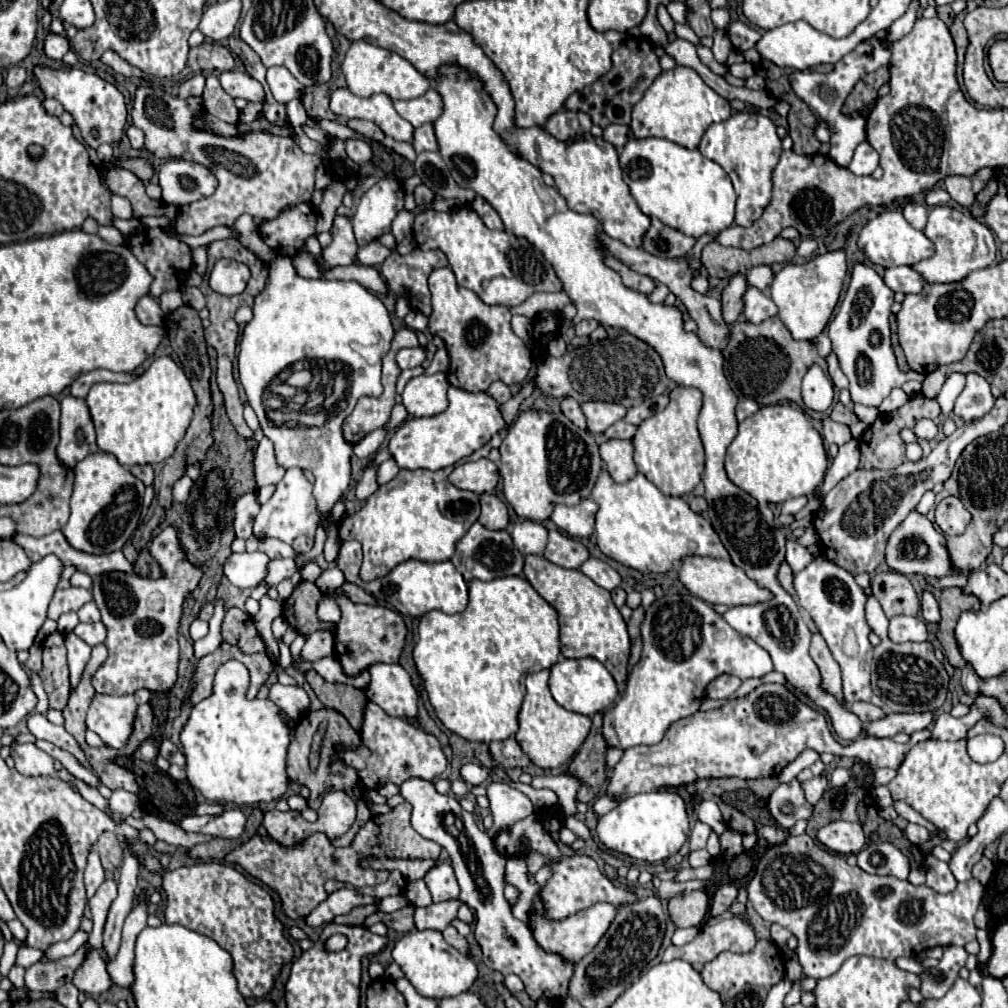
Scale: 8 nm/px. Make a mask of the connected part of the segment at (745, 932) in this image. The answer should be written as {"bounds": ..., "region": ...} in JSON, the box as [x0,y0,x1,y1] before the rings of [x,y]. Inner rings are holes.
{"bounds":[663,918,757,972],"region":[[[725,918],[713,926],[703,926],[699,934],[685,946],[669,946],[663,954],[663,962],[671,962],[675,958],[687,960],[697,972],[705,966],[705,962],[713,960],[717,954],[729,952],[749,952],[757,942],[753,928],[737,918]]]}

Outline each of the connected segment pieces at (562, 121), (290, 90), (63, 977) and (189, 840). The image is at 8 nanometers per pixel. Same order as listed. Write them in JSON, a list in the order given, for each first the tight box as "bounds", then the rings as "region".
[{"bounds":[545,110,591,142],"region":[[[559,110],[545,124],[545,132],[563,142],[589,132],[589,128],[591,128],[591,118],[587,114],[567,112],[567,110]]]},{"bounds":[267,66,303,104],"region":[[[271,66],[267,70],[267,82],[271,86],[271,92],[277,102],[287,104],[293,98],[299,98],[303,94],[303,86],[297,82],[297,78],[283,66]]]},{"bounds":[25,942,91,992],"region":[[[85,942],[73,956],[49,960],[49,962],[35,962],[25,972],[25,986],[29,990],[55,992],[61,984],[73,980],[75,972],[81,968],[89,950],[91,950],[91,946]]]},{"bounds":[125,816,211,848],"region":[[[127,816],[125,820],[129,826],[137,828],[137,830],[143,830],[143,828],[149,828],[157,840],[163,840],[167,844],[173,844],[173,846],[183,846],[183,848],[191,848],[195,844],[201,844],[201,842],[209,842],[211,836],[207,834],[193,834],[193,832],[183,832],[183,828],[159,818],[159,816],[143,816],[143,818],[133,818],[133,816]]]}]

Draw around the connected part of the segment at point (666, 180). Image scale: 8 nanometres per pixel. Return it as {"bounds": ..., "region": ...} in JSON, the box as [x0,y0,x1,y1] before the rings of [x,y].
{"bounds":[619,138,733,238],"region":[[[631,138],[619,154],[619,166],[641,212],[659,218],[665,226],[699,238],[703,234],[717,234],[733,224],[733,184],[725,170],[707,160],[697,148],[687,150],[665,138]]]}

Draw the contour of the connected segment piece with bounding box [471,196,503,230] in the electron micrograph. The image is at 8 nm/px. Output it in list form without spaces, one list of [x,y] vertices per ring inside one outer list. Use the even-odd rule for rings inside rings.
[[[475,196],[475,200],[471,202],[471,208],[479,214],[479,218],[483,220],[483,224],[485,224],[487,228],[503,230],[503,222],[501,222],[499,214],[497,214],[495,208],[491,208],[491,204],[487,204],[481,196]]]

